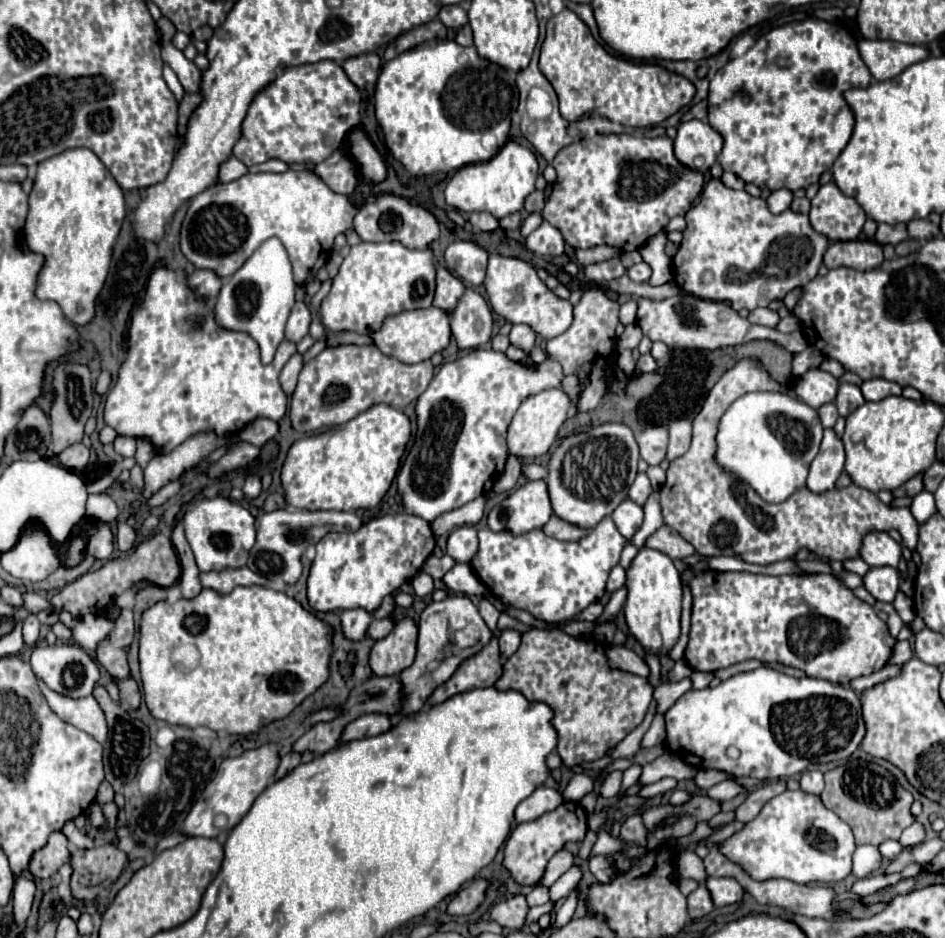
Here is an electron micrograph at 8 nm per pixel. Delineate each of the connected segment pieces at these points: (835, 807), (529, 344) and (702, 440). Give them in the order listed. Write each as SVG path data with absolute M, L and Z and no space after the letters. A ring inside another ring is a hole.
M860 749L850 759L854 761L848 761L824 773L826 787L820 795L824 805L852 827L856 845L880 845L886 839L898 839L900 833L910 823L914 823L914 815L910 813L910 805L914 801L912 793L906 791L888 771L888 767L892 767L888 761L872 757L864 751L860 753Z
M512 325L510 343L526 353L530 353L536 345L536 333L528 325Z
M742 359L720 377L702 411L692 421L694 435L690 449L686 455L672 459L666 471L666 483L660 489L660 507L668 527L676 529L702 555L734 555L758 565L790 559L802 547L836 561L858 557L862 537L870 531L896 529L908 549L916 547L918 523L910 509L890 509L874 493L854 483L844 489L830 489L824 493L812 493L808 487L800 487L782 503L766 503L754 489L748 487L748 483L734 479L734 473L718 467L714 459L718 419L726 413L726 407L730 407L734 399L752 391L778 391L794 397L792 391L784 389L770 377L758 359Z

